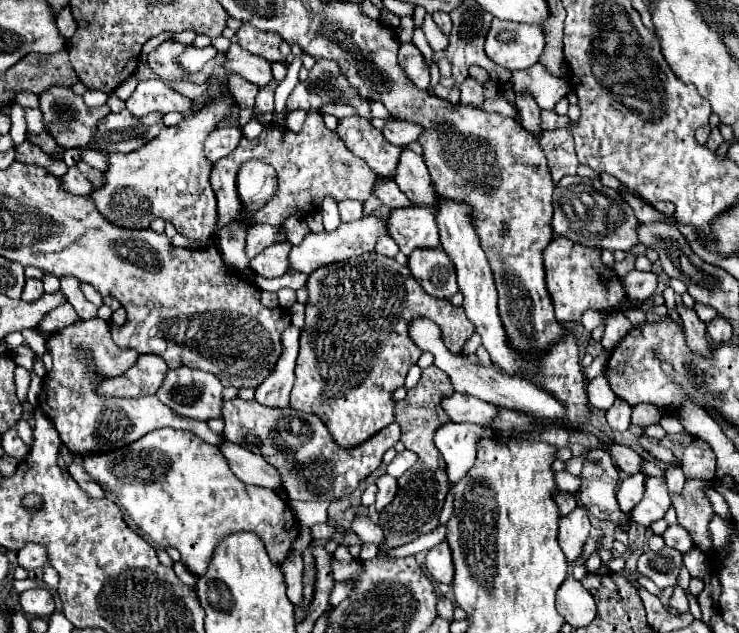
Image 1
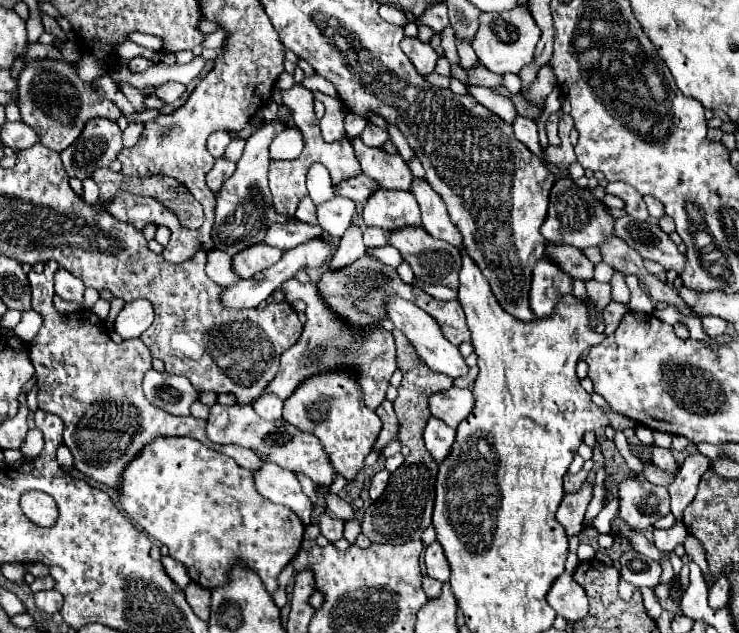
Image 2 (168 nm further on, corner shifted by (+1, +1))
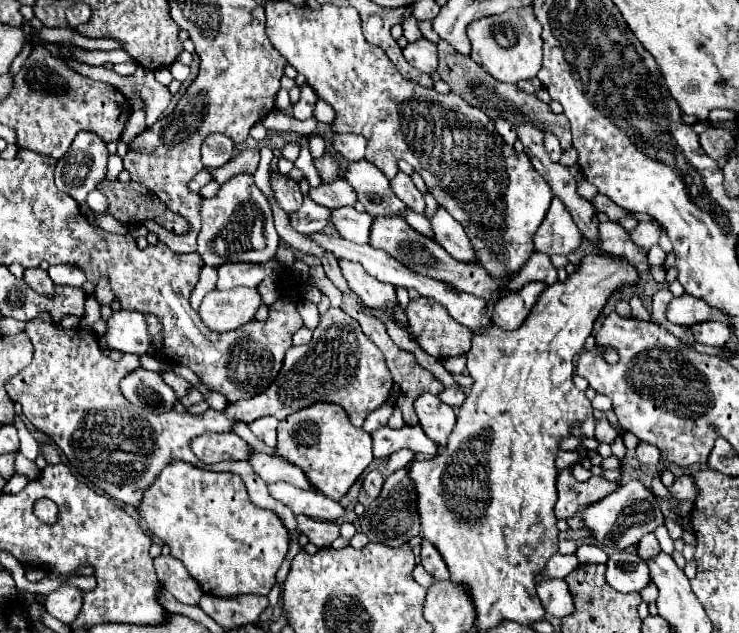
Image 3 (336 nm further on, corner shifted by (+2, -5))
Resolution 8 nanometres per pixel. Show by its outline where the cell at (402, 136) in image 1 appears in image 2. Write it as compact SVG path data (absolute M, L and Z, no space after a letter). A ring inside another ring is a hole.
M369 123L367 129L361 133L361 139L369 147L383 147L389 141L389 133L383 127L375 127Z

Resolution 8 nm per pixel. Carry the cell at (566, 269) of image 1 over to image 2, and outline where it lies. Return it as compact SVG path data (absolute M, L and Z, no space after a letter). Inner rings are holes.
M543 255L533 269L531 283L531 309L537 317L551 317L563 295L573 295L573 277L565 275L555 261Z

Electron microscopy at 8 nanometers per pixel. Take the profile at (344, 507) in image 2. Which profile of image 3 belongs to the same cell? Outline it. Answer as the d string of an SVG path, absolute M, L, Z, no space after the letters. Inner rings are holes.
M252 449L250 455L252 455L252 457L248 457L248 461L250 461L254 473L260 475L266 483L284 481L284 483L296 485L296 487L300 487L300 489L312 489L312 485L306 481L304 471L300 471L300 467L290 465L290 463L286 463L286 461L280 459L280 457L262 453L262 451L258 451L258 449Z

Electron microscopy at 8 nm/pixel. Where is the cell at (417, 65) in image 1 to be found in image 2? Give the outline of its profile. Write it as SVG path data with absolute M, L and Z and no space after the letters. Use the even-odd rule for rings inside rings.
M405 37L405 39L401 41L401 49L403 49L403 53L411 59L411 63L413 63L413 67L417 69L419 75L427 77L429 73L435 71L437 55L435 55L435 51L433 51L433 47L431 47L429 43L423 43L423 41L419 41L419 39L409 39L409 37Z

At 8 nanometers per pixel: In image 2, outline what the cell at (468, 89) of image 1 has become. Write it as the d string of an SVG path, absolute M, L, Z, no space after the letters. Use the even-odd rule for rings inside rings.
M457 45L457 51L459 51L459 59L461 59L461 65L465 67L465 69L473 69L473 65L477 65L477 55L475 55L475 51L473 51L473 47L471 45Z

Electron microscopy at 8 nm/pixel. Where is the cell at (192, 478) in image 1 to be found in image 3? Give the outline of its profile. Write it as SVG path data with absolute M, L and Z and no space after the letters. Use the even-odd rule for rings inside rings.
M172 463L172 467L166 467L156 483L144 491L138 511L150 533L170 547L170 553L184 563L188 573L202 585L204 593L218 597L268 595L276 585L276 571L288 551L288 531L276 513L250 503L244 481L238 475L214 473L192 467L190 463Z

